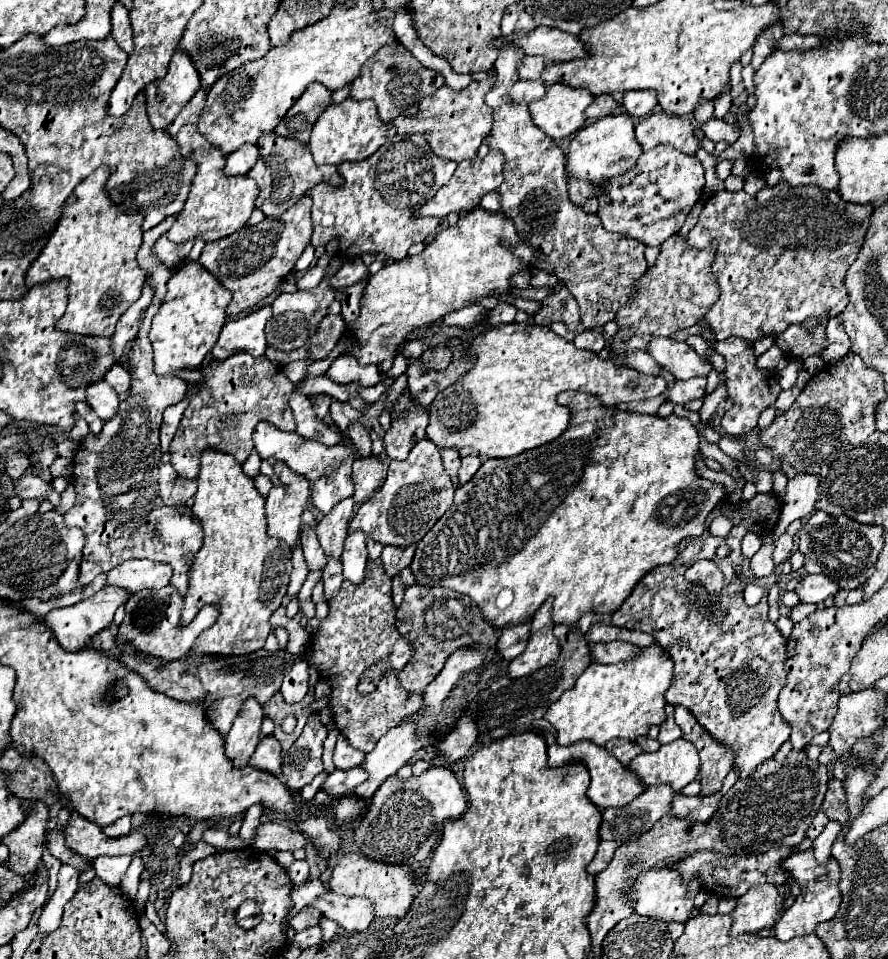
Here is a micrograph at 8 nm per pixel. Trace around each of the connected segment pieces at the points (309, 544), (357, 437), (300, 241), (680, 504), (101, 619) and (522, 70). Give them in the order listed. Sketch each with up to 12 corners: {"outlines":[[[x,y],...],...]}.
{"outlines":[[[313,529],[301,533],[301,547],[311,571],[325,567],[327,557]],[[361,425],[347,429],[349,439],[359,447],[361,457],[371,455],[369,431]],[[311,197],[205,245],[229,319],[285,281],[313,233]],[[563,391],[419,541],[495,625],[613,613],[727,497],[687,417]],[[105,585],[77,605],[51,609],[41,623],[77,651],[113,621],[131,595]],[[525,57],[519,63],[519,79],[539,79],[543,57]]]}

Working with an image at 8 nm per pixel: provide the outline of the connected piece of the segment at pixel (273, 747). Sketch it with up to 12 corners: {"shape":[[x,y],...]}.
{"shape":[[273,735],[261,737],[249,761],[281,775],[281,747]]}

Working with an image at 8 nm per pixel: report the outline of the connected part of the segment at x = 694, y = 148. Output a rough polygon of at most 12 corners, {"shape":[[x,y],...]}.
{"shape":[[653,111],[635,125],[643,151],[673,145],[695,155],[701,145],[687,117]]}

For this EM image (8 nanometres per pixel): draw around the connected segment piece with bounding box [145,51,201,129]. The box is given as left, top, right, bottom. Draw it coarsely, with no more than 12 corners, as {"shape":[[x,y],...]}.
{"shape":[[189,53],[145,89],[151,125],[167,129],[199,87]]}

